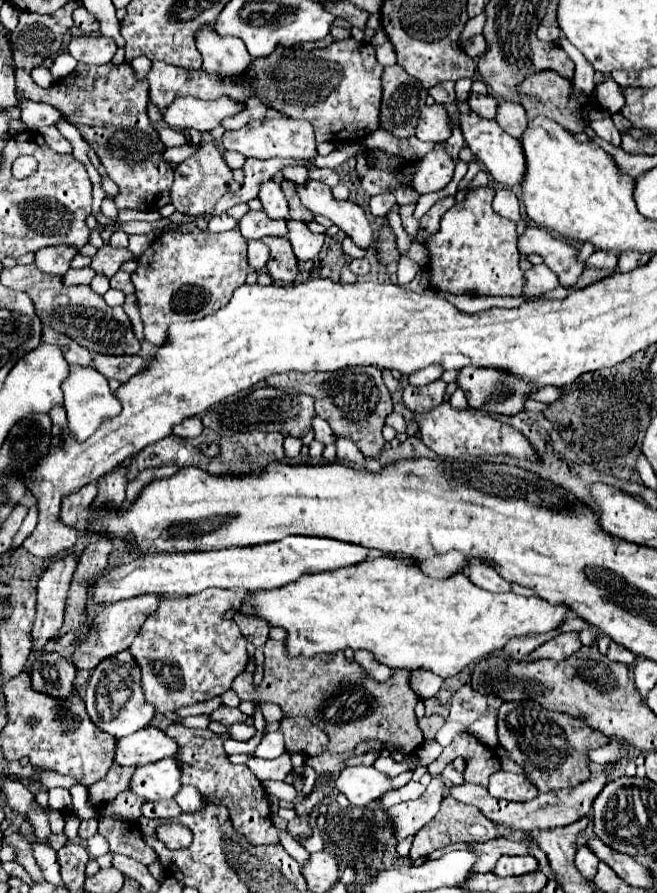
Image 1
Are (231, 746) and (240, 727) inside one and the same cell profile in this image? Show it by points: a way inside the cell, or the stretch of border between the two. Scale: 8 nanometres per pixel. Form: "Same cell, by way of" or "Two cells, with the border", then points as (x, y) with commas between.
Two cells, with the border (228, 736), (233, 738), (233, 740), (248, 742), (251, 738), (253, 738), (253, 736), (256, 736), (256, 733), (258, 733)

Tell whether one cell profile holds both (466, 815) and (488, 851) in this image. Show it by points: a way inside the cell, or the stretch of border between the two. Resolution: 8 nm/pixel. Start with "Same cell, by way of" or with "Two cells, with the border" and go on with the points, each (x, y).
Two cells, with the border (470, 843), (483, 843), (493, 841), (495, 838), (504, 838), (515, 842), (527, 842)

